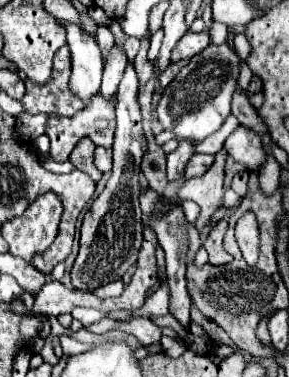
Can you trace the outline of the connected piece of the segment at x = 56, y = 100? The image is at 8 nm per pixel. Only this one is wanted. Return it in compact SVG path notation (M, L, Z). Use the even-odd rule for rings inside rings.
M63 45L53 59L53 75L47 85L35 85L25 79L27 93L23 97L23 107L29 113L53 113L53 115L73 115L83 109L83 101L75 97L69 89L71 57L69 47Z

